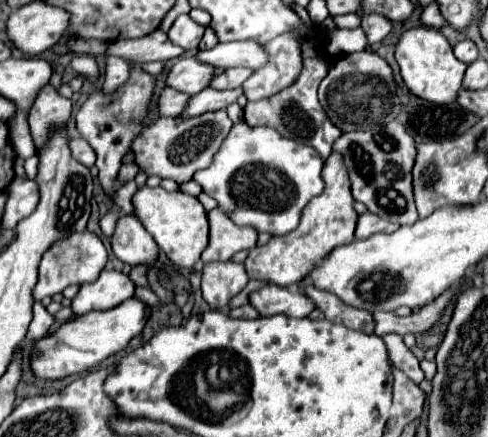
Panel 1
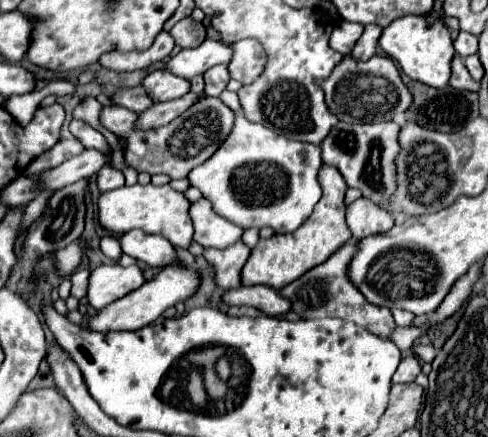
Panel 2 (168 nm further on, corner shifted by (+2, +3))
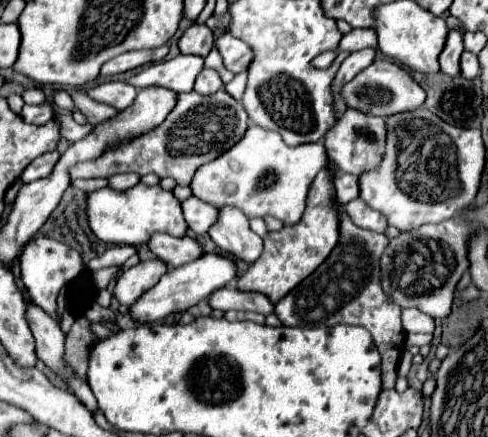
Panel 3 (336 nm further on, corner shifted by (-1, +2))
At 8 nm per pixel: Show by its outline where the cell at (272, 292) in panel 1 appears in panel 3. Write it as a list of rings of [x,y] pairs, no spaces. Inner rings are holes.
[[[222,287],[218,291],[214,291],[208,297],[208,305],[212,309],[220,309],[220,311],[254,311],[254,313],[262,313],[262,315],[270,315],[274,313],[274,305],[268,301],[266,295],[262,293],[244,293],[238,289],[230,289],[230,287]]]

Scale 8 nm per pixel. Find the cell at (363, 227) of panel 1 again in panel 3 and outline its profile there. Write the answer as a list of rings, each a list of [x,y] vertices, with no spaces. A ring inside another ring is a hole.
[[[354,199],[350,201],[348,205],[344,205],[344,209],[348,211],[348,215],[352,217],[352,221],[364,229],[372,229],[372,231],[378,231],[378,233],[384,233],[388,223],[386,223],[386,217],[380,213],[380,211],[374,211],[370,209],[362,199]]]

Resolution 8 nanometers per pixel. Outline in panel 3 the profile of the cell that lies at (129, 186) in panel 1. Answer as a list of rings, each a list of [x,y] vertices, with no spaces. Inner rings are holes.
[[[56,91],[54,93],[54,107],[58,109],[58,111],[72,111],[72,99],[70,99],[70,95],[66,93],[66,91]]]

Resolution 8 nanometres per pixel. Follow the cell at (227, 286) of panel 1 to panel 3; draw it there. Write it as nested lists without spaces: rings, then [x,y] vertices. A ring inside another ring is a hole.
[[[228,205],[220,207],[218,219],[210,227],[208,233],[220,249],[224,249],[248,263],[256,261],[262,253],[262,237],[258,237],[250,229],[248,217],[236,207],[228,207]]]

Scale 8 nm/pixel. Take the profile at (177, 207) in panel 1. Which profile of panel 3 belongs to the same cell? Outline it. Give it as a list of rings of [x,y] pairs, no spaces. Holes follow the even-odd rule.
[[[139,183],[128,191],[116,191],[112,187],[92,191],[86,195],[86,215],[92,233],[100,241],[112,245],[144,245],[154,231],[182,237],[188,229],[182,217],[180,201],[172,195],[172,191],[160,189],[160,185]]]

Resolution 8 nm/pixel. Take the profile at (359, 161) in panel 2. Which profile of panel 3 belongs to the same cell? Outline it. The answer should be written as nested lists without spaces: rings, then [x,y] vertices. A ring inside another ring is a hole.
[[[348,109],[336,125],[326,133],[324,137],[326,153],[328,157],[338,165],[340,173],[354,173],[360,175],[368,169],[374,169],[376,163],[380,163],[380,157],[384,155],[386,135],[384,135],[384,117],[366,115],[358,109]]]

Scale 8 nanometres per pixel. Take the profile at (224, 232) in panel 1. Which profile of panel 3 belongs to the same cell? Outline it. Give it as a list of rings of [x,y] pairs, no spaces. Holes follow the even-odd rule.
[[[194,195],[188,197],[186,201],[182,201],[182,213],[184,213],[188,227],[196,235],[206,233],[216,223],[216,217],[218,217],[218,209],[214,205],[208,205]]]

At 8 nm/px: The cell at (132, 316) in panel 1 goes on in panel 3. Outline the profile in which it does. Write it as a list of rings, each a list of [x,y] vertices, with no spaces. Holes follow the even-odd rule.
[[[206,253],[200,259],[184,265],[184,267],[170,269],[154,285],[154,289],[150,289],[148,293],[144,293],[130,307],[130,315],[138,323],[150,323],[150,321],[156,321],[156,319],[164,319],[164,317],[168,317],[172,313],[188,311],[190,307],[194,307],[202,299],[206,299],[210,293],[214,293],[216,289],[220,289],[226,283],[230,283],[236,277],[236,271],[238,271],[238,267],[236,267],[236,263],[230,257],[224,257],[224,255],[218,255],[218,253]]]

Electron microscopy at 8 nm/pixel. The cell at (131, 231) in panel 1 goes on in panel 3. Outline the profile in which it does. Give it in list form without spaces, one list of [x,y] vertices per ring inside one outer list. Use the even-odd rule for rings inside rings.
[[[154,233],[150,237],[148,247],[158,259],[166,261],[170,267],[186,265],[186,263],[196,261],[198,257],[204,255],[204,247],[188,235],[172,237],[172,235],[166,235],[166,233]]]

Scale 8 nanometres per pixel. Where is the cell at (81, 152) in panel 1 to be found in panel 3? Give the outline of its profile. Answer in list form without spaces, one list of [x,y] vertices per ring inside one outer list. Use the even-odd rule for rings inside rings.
[[[50,151],[50,153],[44,153],[40,157],[36,157],[20,175],[22,183],[32,183],[36,179],[42,179],[42,177],[48,177],[48,173],[52,173],[56,161],[60,159],[60,153],[58,151]]]

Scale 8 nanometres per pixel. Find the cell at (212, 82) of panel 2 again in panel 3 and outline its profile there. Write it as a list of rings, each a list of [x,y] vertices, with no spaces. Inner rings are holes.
[[[202,69],[200,75],[196,77],[196,87],[194,91],[200,95],[212,95],[224,87],[220,75],[214,69]]]

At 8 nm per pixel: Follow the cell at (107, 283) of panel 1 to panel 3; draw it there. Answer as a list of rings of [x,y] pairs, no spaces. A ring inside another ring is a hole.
[[[160,259],[140,261],[132,269],[128,269],[122,277],[118,277],[114,287],[114,297],[124,305],[132,305],[142,297],[142,293],[152,289],[166,271],[168,271],[168,263]]]

